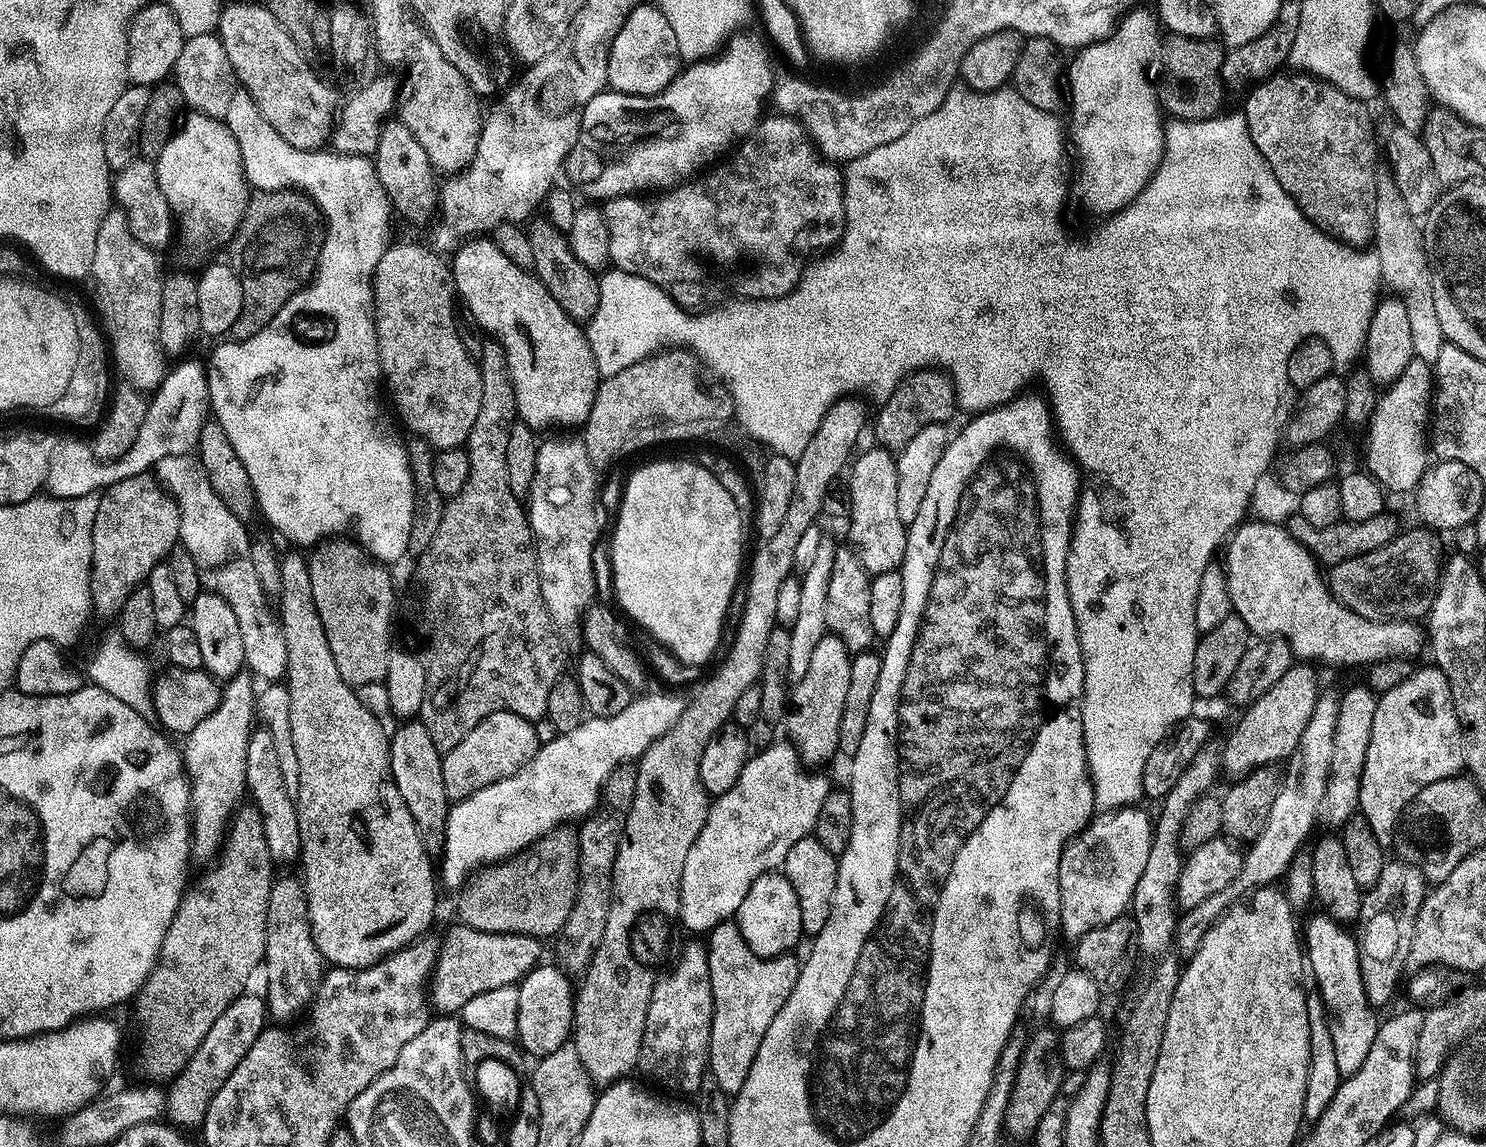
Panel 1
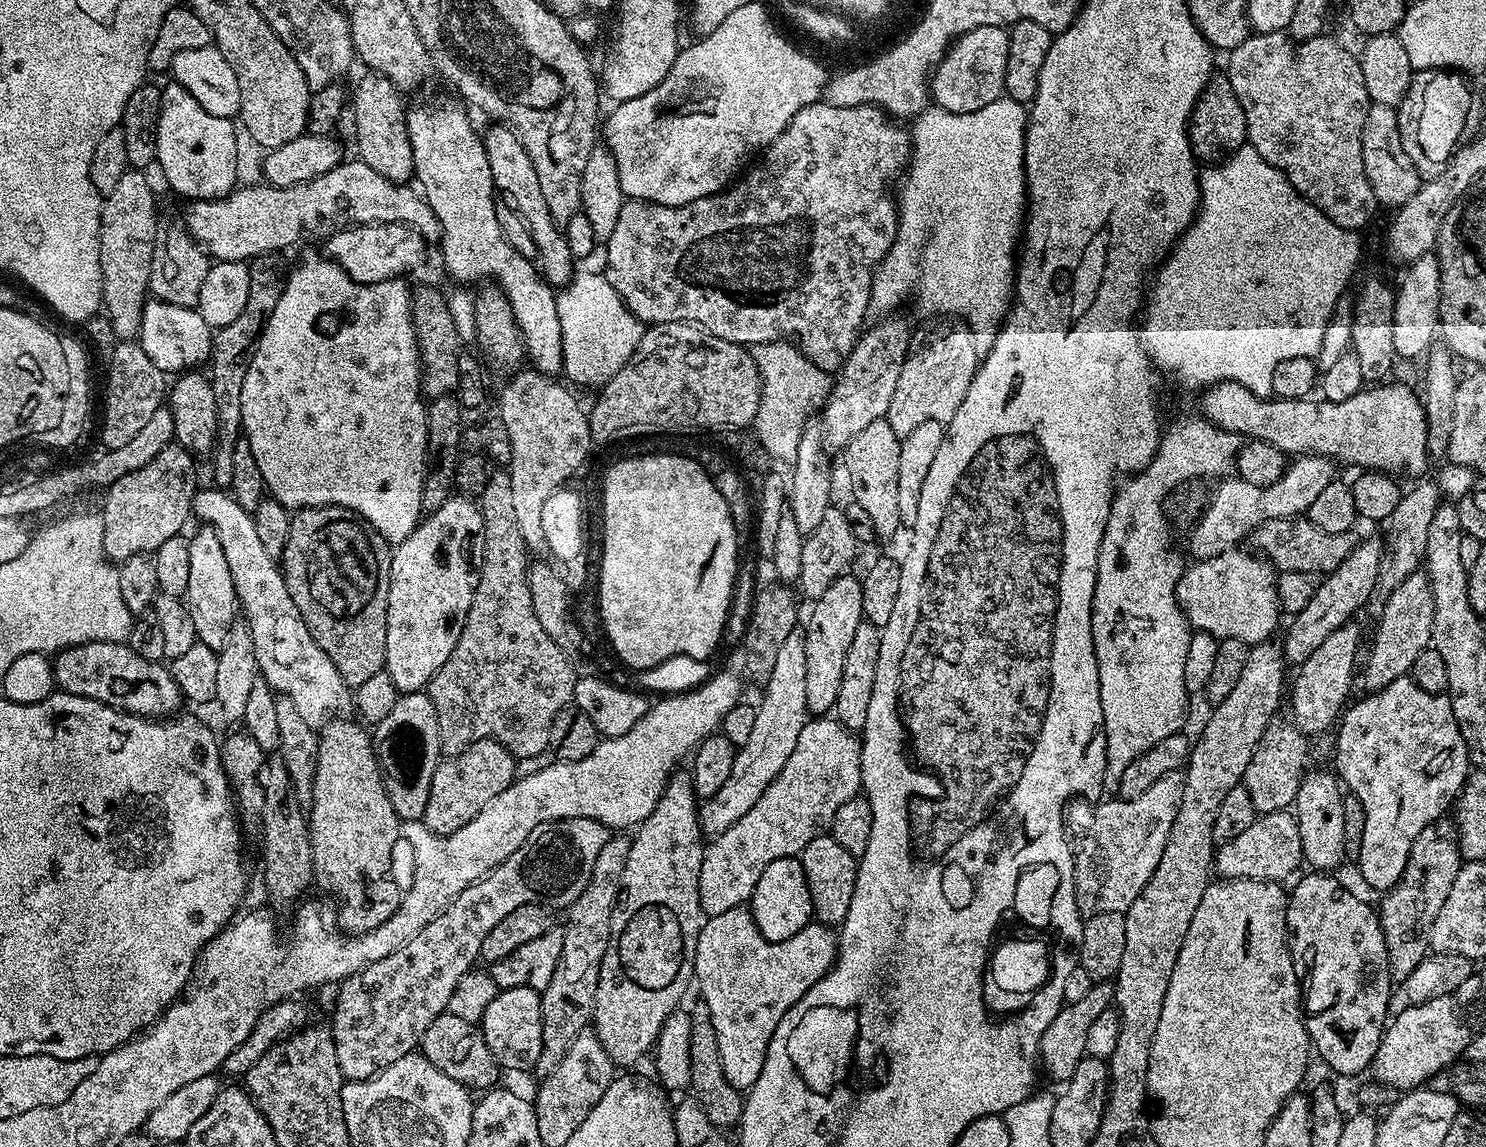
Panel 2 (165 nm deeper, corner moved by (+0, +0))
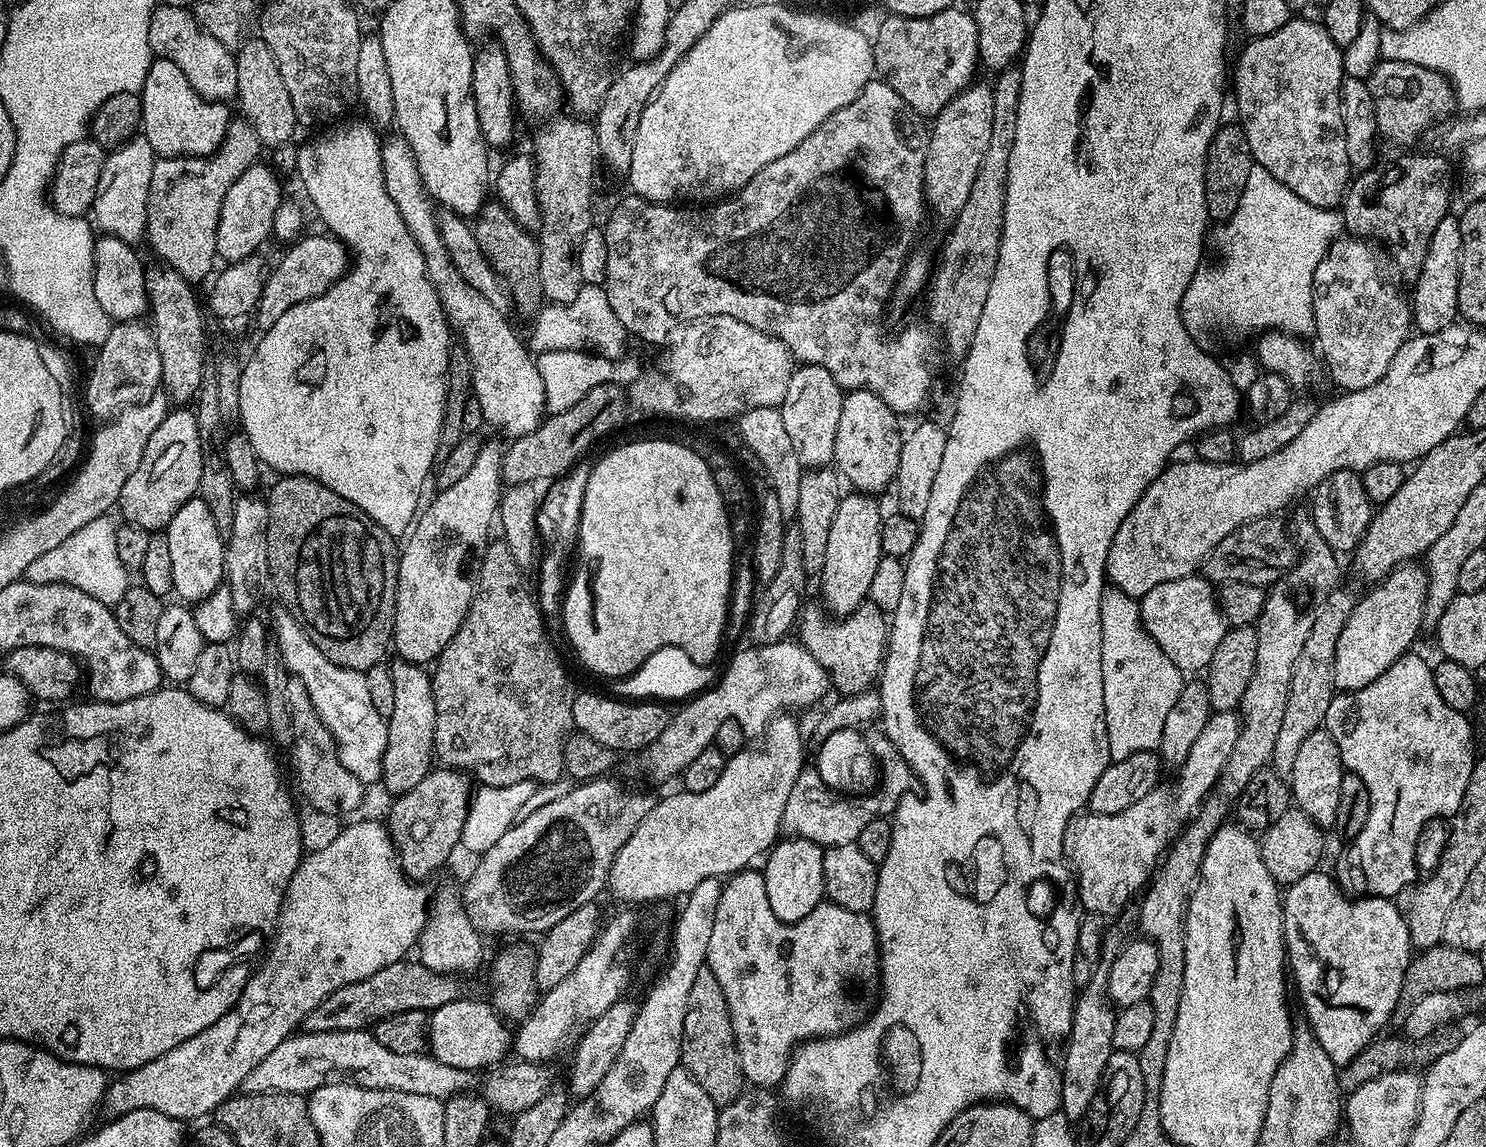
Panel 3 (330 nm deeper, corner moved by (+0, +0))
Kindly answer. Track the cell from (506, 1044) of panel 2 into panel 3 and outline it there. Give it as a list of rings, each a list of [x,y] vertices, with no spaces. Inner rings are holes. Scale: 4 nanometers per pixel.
[[[461,998],[446,1002],[446,1006],[438,1006],[429,1015],[426,1044],[430,1054],[438,1062],[446,1062],[446,1066],[475,1073],[476,1068],[491,1069],[499,1065],[503,1061],[500,1059],[510,1052],[514,1044],[514,1032],[507,1026],[509,1027],[505,1017],[501,1016],[487,999]]]

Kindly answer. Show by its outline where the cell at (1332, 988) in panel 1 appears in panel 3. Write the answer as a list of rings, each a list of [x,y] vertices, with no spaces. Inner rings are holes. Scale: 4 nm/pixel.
[[[1323,870],[1306,874],[1298,878],[1298,882],[1287,885],[1282,892],[1282,903],[1286,964],[1295,991],[1296,988],[1300,991],[1303,1019],[1314,1030],[1314,1038],[1318,1038],[1322,1050],[1326,1050],[1330,1062],[1346,1065],[1385,1031],[1388,1019],[1395,1017],[1402,978],[1414,955],[1405,913],[1401,909],[1399,912],[1386,896],[1353,898]]]

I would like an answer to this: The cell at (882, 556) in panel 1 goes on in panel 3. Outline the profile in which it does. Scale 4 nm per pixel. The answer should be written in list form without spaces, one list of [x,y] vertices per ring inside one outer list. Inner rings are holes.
[[[865,388],[849,391],[842,402],[842,414],[838,417],[838,435],[834,438],[834,464],[839,475],[852,483],[855,491],[865,494],[880,494],[884,487],[891,485],[898,474],[898,458],[902,450],[901,417],[878,394]]]

